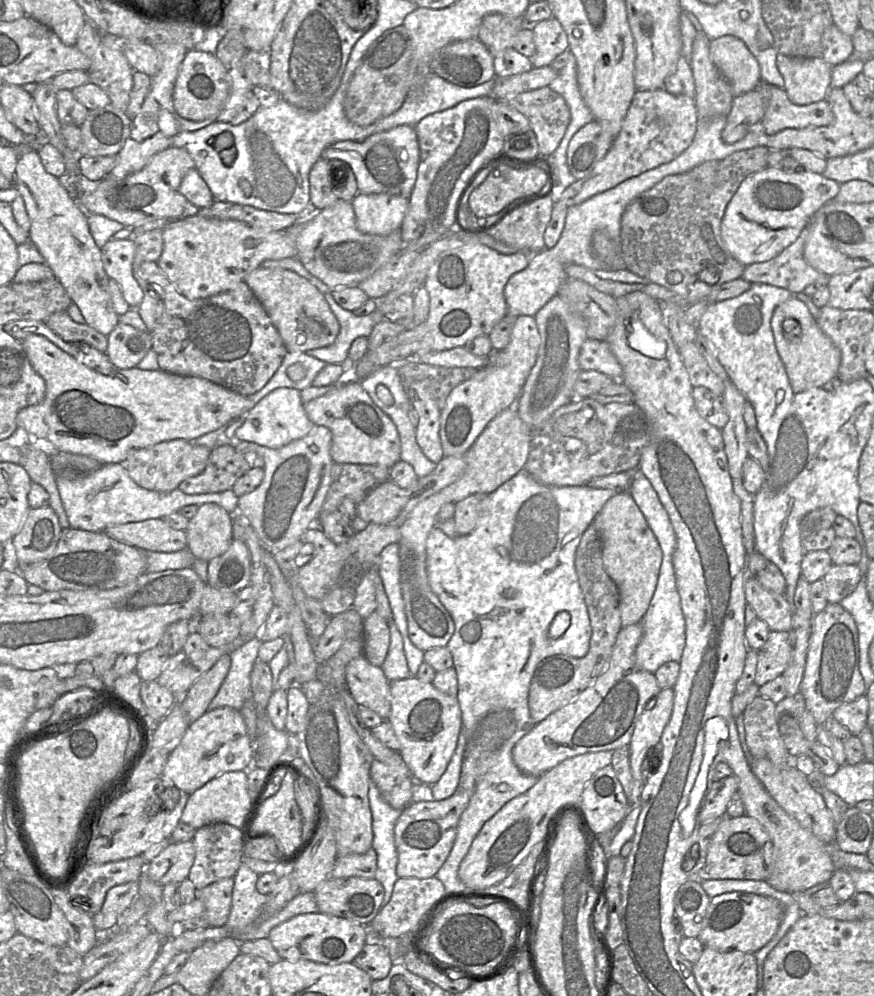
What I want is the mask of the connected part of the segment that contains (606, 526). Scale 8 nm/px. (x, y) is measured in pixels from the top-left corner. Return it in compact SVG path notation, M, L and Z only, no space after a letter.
M629 491L613 495L593 520L602 541L602 562L619 593L621 626L641 622L656 588L662 551Z

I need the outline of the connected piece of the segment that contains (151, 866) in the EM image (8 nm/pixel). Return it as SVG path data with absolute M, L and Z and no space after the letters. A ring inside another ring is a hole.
M192 841L171 843L146 865L146 873L153 882L162 886L169 883L180 884L188 878L194 858Z

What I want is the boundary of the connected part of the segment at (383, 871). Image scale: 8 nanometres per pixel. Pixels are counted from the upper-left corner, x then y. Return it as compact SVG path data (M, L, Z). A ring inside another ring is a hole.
M371 778L368 798L372 814L372 848L377 854L375 879L384 888L383 906L385 906L390 901L394 885L398 880L396 872L398 853L395 845L394 829L402 811L392 808L382 798Z

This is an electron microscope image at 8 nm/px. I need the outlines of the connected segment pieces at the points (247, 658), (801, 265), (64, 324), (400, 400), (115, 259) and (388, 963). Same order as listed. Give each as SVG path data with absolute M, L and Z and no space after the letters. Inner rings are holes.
M254 637L230 652L230 669L208 710L232 707L240 711L244 702L252 698L251 672L262 643L258 637Z
M807 225L797 240L784 249L778 256L767 262L746 266L742 278L749 283L764 283L787 289L793 294L818 282L827 286L830 276L814 269L804 259L804 247L809 235Z
M67 311L52 314L45 324L65 341L86 342L95 349L106 353L107 336L101 334L88 324L74 322Z
M387 365L377 368L368 376L362 378L360 384L373 402L380 409L385 410L385 412L391 408L377 397L376 388L378 385L384 385L390 391L393 396L393 404L396 406L396 411L402 408L404 411L409 410L410 399L402 384L397 365Z
M132 238L109 240L101 249L104 270L121 288L126 302L136 309L144 293L133 276L135 243Z
M368 932L368 941L353 961L372 980L384 979L392 967L392 958L381 942L381 937Z

